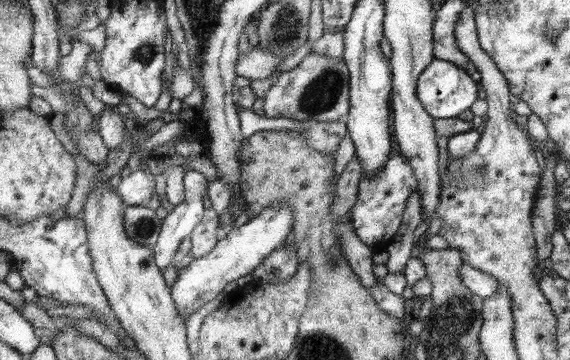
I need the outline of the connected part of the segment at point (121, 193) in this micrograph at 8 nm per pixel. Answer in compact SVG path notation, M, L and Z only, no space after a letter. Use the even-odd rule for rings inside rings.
M143 169L124 174L116 187L118 196L126 206L146 205L155 187L155 171L145 173Z

